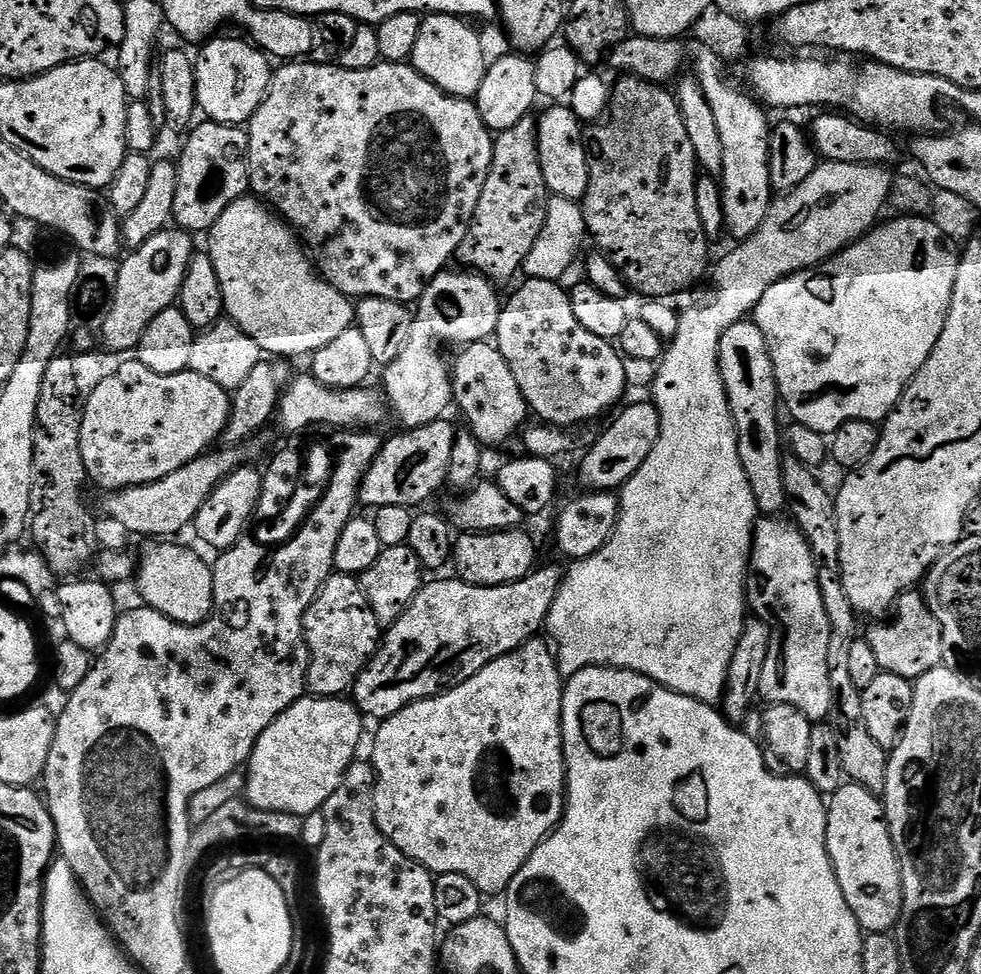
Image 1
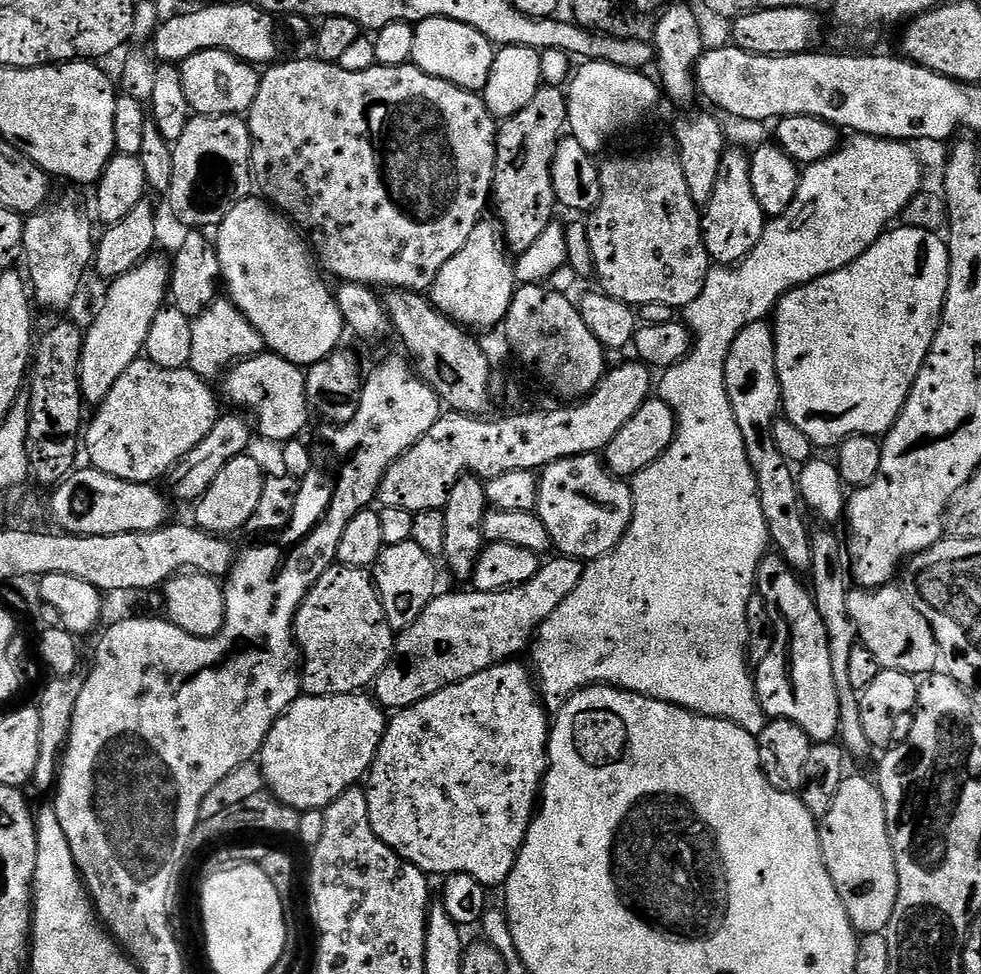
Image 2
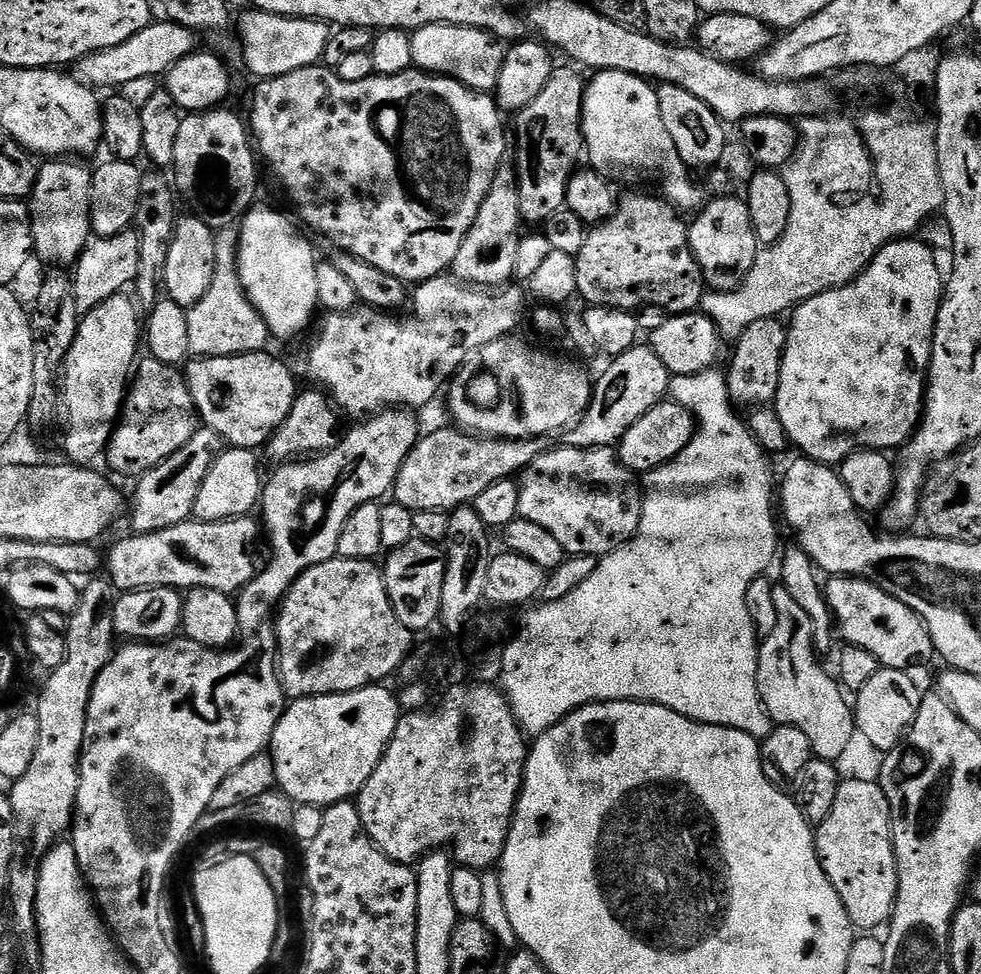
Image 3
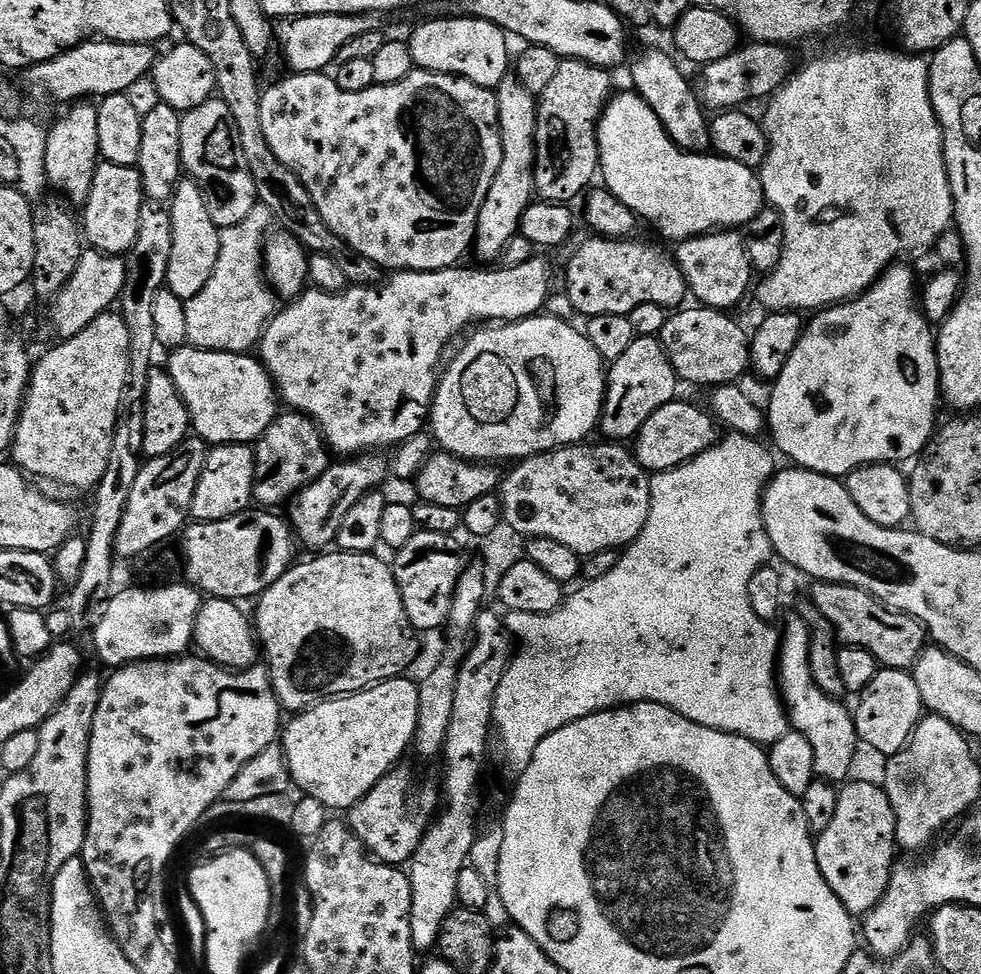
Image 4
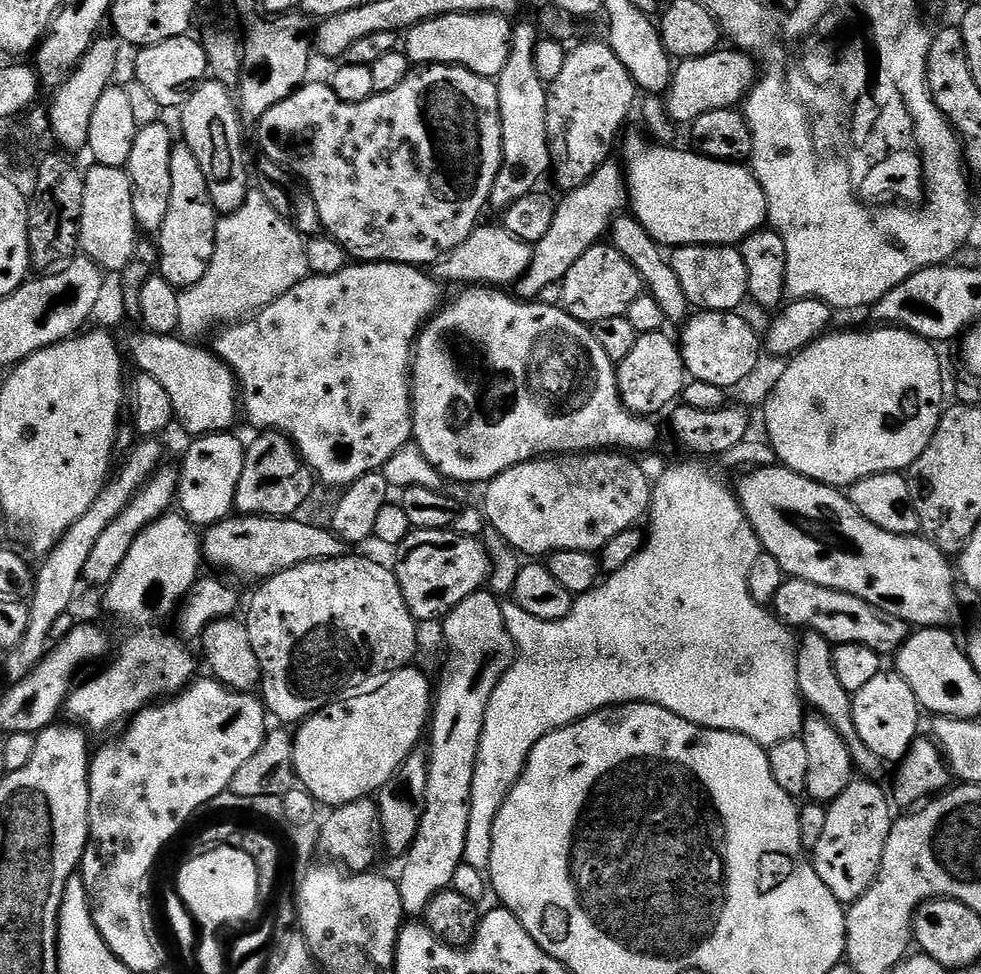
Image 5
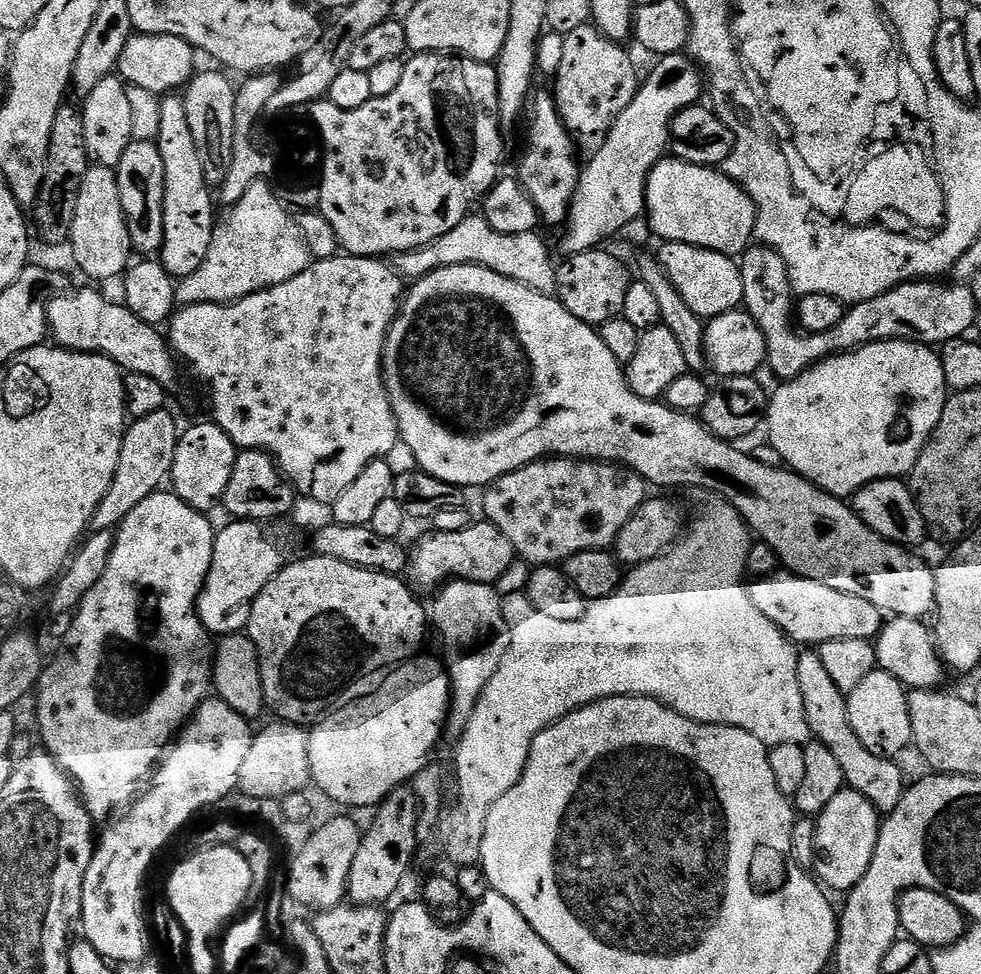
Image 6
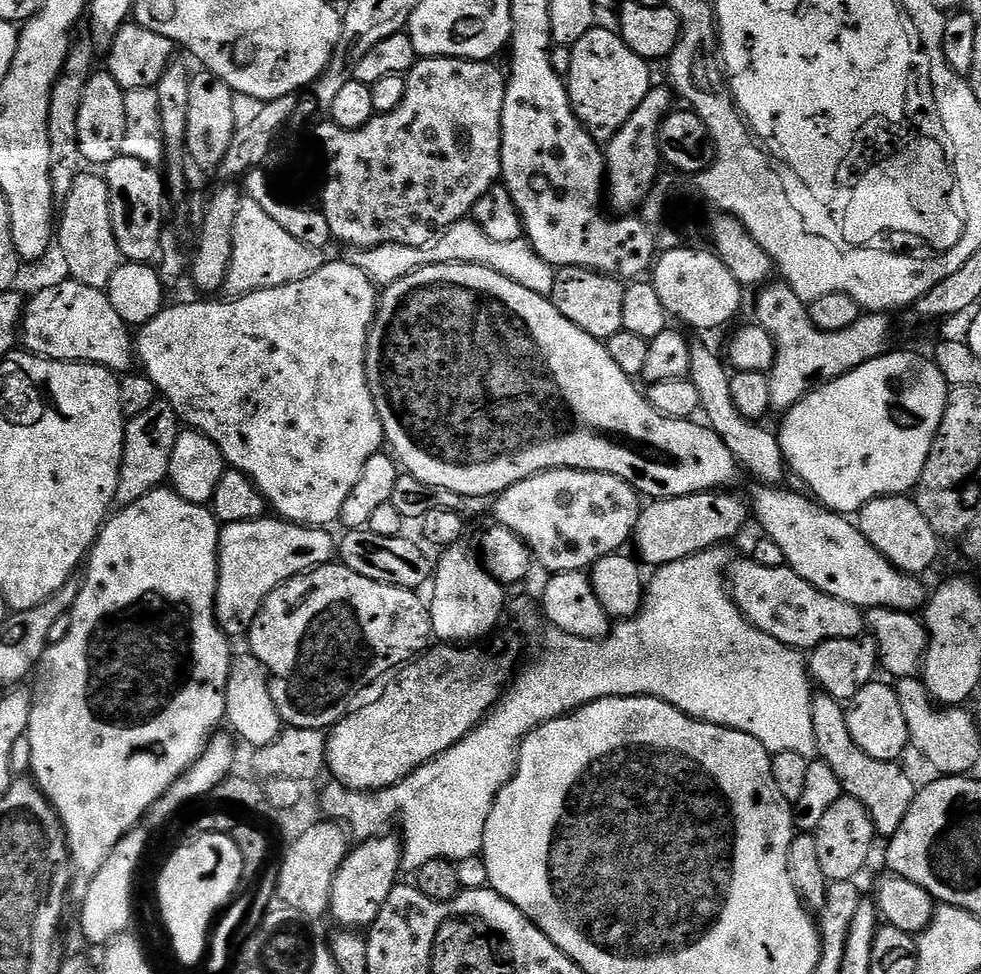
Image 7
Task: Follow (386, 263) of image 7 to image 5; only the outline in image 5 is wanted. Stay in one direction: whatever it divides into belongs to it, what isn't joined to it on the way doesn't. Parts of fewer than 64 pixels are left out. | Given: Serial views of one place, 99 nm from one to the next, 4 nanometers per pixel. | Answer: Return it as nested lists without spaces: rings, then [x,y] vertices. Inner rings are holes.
[[[502,226],[484,227],[476,227],[470,238],[462,242],[462,246],[449,252],[435,265],[434,275],[437,280],[460,284],[456,286],[512,286],[523,278],[532,261],[533,245],[522,242],[522,238],[514,238],[514,234],[510,234]]]

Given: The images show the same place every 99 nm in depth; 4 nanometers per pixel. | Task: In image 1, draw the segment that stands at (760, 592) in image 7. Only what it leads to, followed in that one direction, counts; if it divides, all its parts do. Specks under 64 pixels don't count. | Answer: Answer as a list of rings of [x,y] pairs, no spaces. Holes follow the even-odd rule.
[[[923,591],[903,592],[894,605],[894,615],[891,619],[873,624],[876,625],[866,633],[866,639],[870,650],[874,650],[874,655],[878,658],[881,672],[898,674],[902,678],[915,682],[922,674],[945,663],[946,649],[942,626],[924,600]]]

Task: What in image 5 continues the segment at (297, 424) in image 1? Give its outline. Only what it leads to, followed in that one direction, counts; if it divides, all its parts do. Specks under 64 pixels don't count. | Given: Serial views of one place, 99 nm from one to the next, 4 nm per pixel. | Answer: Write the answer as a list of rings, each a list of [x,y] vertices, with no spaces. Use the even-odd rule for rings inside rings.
[[[144,330],[141,331],[141,336],[136,336],[132,340],[132,360],[140,367],[139,371],[145,376],[156,379],[160,385],[166,390],[166,394],[170,394],[170,402],[172,403],[172,415],[177,425],[181,424],[186,431],[189,432],[189,437],[199,438],[202,436],[210,436],[213,432],[227,432],[233,426],[232,423],[236,420],[236,412],[238,416],[238,401],[241,399],[242,393],[237,385],[236,376],[228,369],[228,365],[216,355],[215,351],[204,348],[199,348],[201,345],[196,342],[189,342],[179,335],[173,334],[171,336],[156,336],[153,332]]]

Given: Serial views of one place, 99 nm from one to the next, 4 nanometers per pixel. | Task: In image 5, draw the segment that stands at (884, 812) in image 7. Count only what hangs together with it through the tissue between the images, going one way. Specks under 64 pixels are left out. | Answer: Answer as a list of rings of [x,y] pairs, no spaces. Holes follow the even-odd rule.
[[[805,631],[799,637],[796,646],[796,677],[800,699],[815,715],[830,722],[830,726],[834,726],[834,730],[842,734],[842,742],[846,742],[850,750],[855,771],[865,777],[876,778],[876,775],[886,768],[886,764],[878,758],[878,754],[874,754],[874,750],[870,750],[870,746],[866,746],[866,742],[862,742],[862,738],[858,738],[858,726],[854,726],[854,710],[852,709],[853,693],[847,692],[842,687],[842,681],[838,679],[838,674],[834,670],[833,647],[831,640],[827,640],[825,636],[817,632]]]

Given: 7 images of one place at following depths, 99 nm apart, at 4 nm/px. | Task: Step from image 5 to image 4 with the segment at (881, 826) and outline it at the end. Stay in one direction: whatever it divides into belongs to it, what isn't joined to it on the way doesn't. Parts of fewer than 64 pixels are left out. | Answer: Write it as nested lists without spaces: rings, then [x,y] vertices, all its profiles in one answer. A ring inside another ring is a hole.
[[[864,780],[852,783],[845,783],[839,789],[834,819],[815,841],[816,861],[822,870],[822,878],[826,878],[844,909],[853,917],[863,918],[878,906],[882,894],[888,889],[898,853],[896,819],[890,798],[879,783],[867,784]]]

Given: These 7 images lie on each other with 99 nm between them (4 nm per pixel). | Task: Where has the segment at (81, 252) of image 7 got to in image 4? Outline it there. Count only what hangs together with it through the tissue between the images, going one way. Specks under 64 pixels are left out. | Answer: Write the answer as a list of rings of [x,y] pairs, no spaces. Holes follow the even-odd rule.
[[[101,162],[94,174],[94,184],[90,186],[88,201],[82,206],[83,239],[105,256],[124,256],[131,252],[138,238],[138,218],[145,203],[139,168]]]

